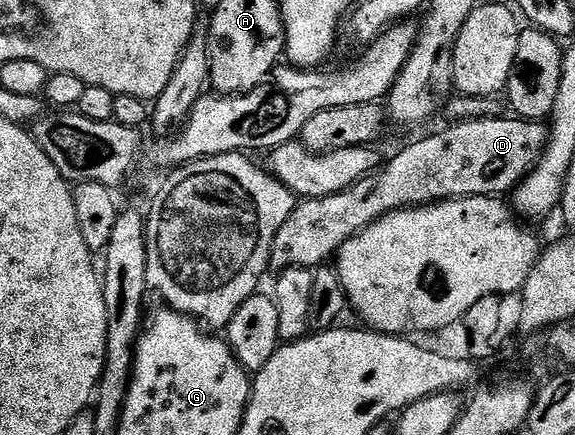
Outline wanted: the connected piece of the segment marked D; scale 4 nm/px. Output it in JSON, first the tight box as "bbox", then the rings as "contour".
{"bbox":[271,119,548,270],"contour":[[[504,119],[449,123],[449,128],[406,145],[389,164],[387,161],[353,188],[326,198],[301,199],[290,218],[282,222],[282,230],[274,234],[271,267],[315,270],[327,265],[350,238],[359,236],[366,226],[399,208],[419,208],[421,204],[467,196],[500,198],[511,193],[544,153],[548,124],[539,120]]]}

